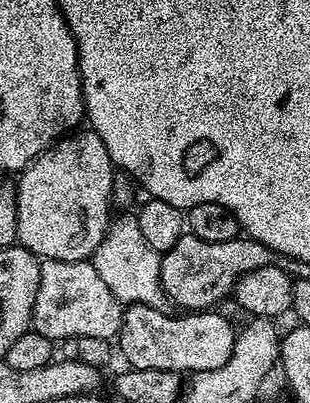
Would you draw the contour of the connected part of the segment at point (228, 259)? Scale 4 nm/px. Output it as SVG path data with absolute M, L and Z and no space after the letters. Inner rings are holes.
M183 233L180 241L162 255L160 281L163 292L183 312L209 311L217 308L222 298L229 296L242 276L254 269L271 266L272 252L260 241L239 237L232 241L204 241Z

